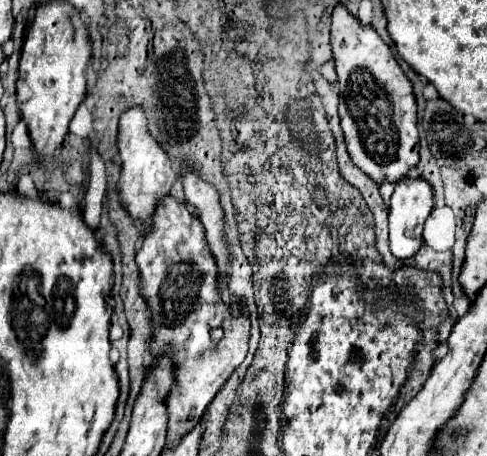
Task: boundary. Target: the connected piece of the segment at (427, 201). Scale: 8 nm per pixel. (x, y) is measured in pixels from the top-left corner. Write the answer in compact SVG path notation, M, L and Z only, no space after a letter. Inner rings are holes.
M408 177L396 185L394 195L390 199L390 253L398 261L406 261L414 257L416 251L420 249L422 227L428 215L432 213L432 205L434 205L434 195L432 195L432 187L428 181Z

